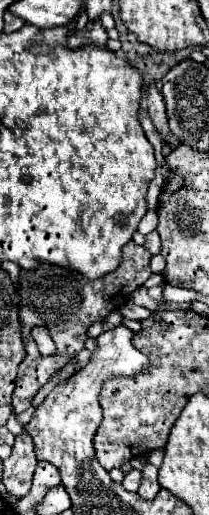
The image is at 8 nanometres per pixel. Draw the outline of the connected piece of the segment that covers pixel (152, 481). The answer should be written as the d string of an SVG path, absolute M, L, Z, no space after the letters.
M146 463L142 473L144 473L144 477L142 477L142 485L140 485L140 489L138 489L138 495L140 495L142 499L152 499L152 497L156 497L156 493L160 491L158 469L156 469L154 465Z

